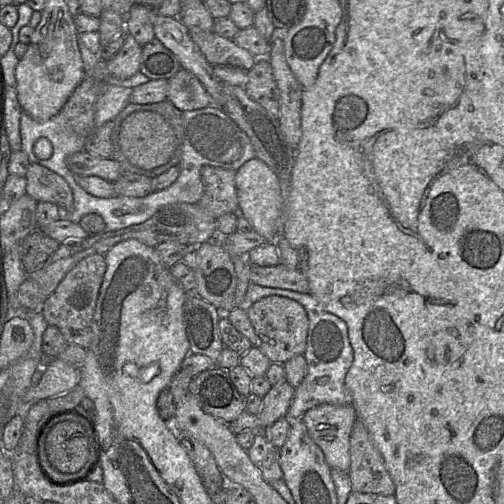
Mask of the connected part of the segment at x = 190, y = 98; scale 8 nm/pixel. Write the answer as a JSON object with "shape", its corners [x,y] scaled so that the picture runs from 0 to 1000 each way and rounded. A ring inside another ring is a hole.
{"shape":[[[357,135],[333,157],[331,196],[359,220],[407,214],[421,206],[411,179],[377,141]]]}

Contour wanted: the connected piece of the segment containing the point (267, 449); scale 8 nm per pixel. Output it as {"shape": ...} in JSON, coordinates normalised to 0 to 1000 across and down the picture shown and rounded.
{"shape":[[[508,855],[504,877],[490,899],[528,956],[536,958],[562,948],[556,927],[556,891],[530,873],[520,855]]]}

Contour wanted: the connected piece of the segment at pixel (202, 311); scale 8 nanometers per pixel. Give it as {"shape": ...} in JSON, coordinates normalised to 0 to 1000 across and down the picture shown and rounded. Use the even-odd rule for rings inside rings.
{"shape":[[[369,579],[363,621],[377,700],[407,704],[431,726],[444,690],[435,663],[440,617],[431,615],[387,579]]]}

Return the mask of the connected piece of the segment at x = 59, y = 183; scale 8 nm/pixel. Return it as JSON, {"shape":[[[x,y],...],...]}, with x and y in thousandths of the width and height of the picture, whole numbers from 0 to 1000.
{"shape":[[[60,323],[50,347],[52,385],[73,401],[107,403],[117,417],[117,433],[121,425],[137,425],[145,415],[145,385],[131,357],[113,343],[71,323]]]}

